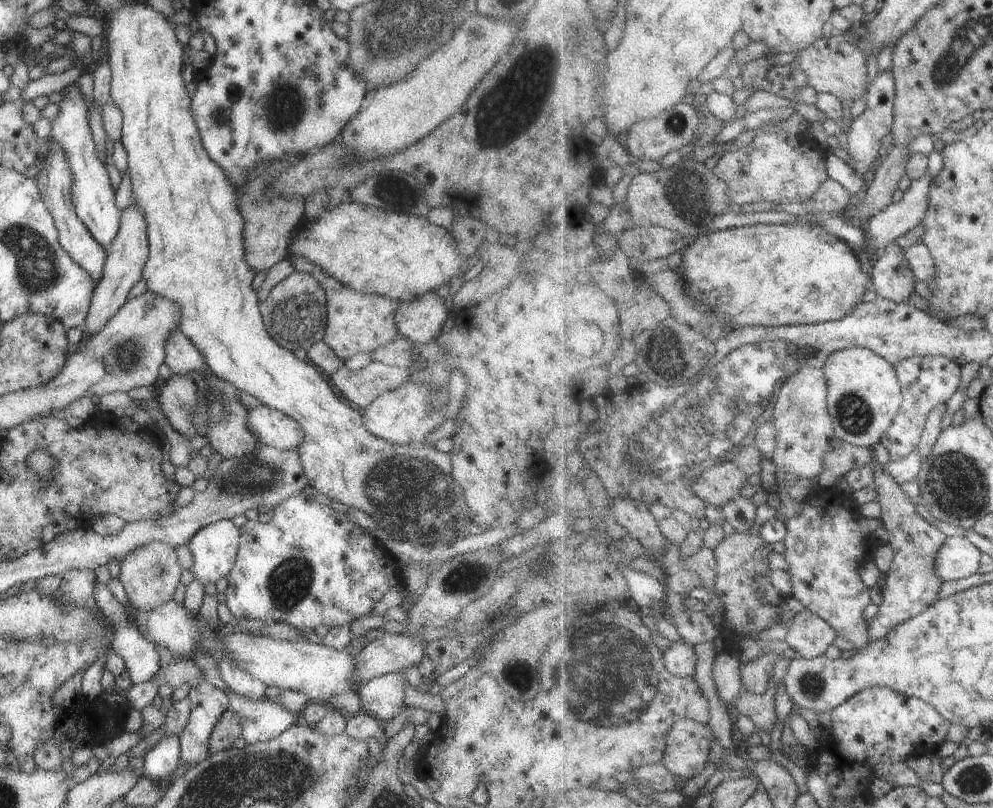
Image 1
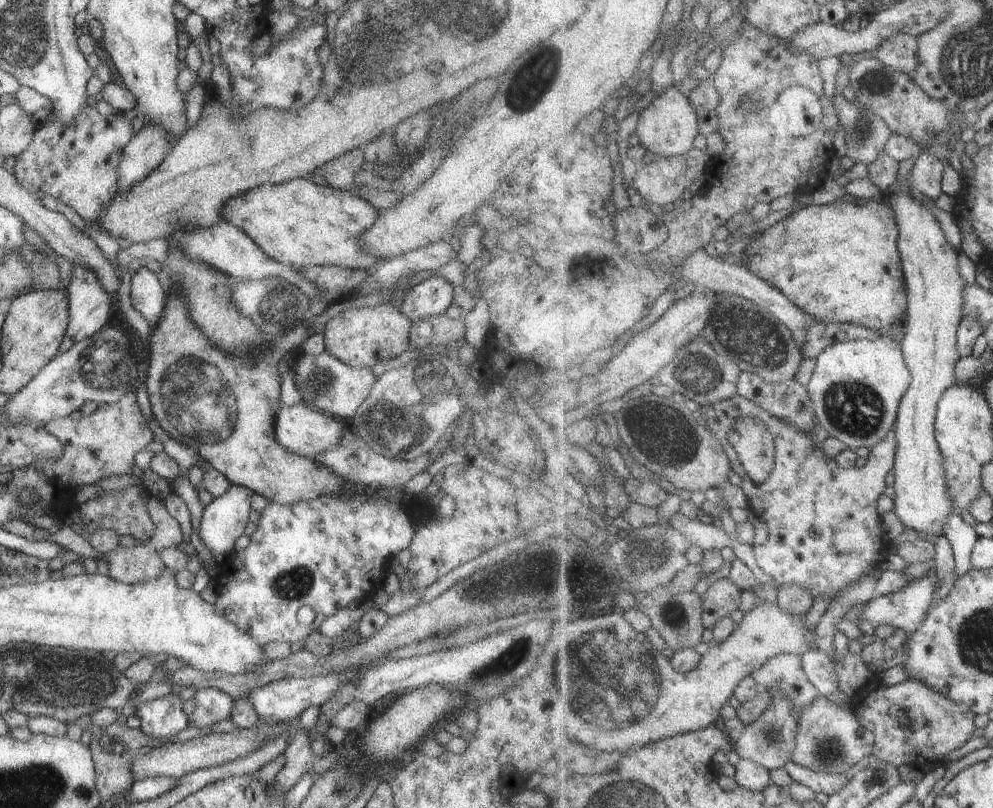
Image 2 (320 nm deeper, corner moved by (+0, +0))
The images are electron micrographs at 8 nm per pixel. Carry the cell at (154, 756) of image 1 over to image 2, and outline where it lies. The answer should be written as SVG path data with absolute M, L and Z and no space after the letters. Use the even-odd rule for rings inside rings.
M176 693L139 702L136 700L138 694L134 694L128 702L128 707L134 709L140 718L139 728L152 738L170 738L189 726L189 718L182 709L182 699Z

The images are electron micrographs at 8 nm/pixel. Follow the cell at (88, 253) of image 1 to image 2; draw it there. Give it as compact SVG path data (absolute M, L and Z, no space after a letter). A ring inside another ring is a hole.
M73 264L71 284L67 287L69 298L69 323L66 329L66 336L72 338L73 342L91 337L95 332L104 328L110 320L110 294L97 279L97 274L82 265Z

